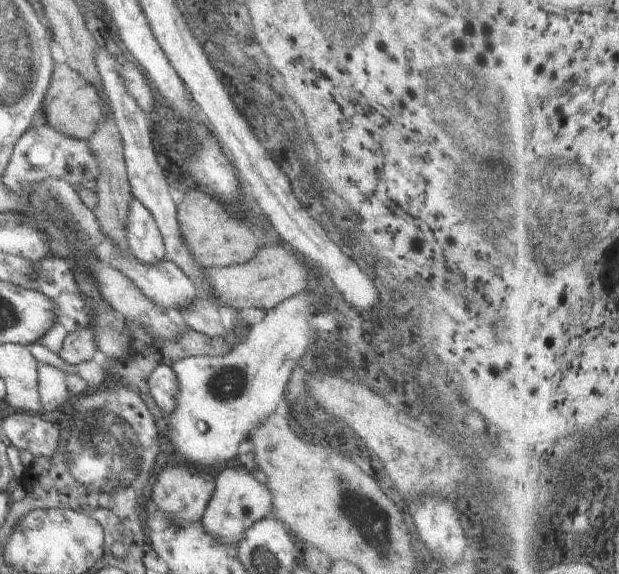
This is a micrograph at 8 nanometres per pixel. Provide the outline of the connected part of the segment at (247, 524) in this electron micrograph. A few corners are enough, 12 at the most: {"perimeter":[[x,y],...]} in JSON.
{"perimeter":[[245,466],[223,468],[200,522],[225,546],[271,513]]}

